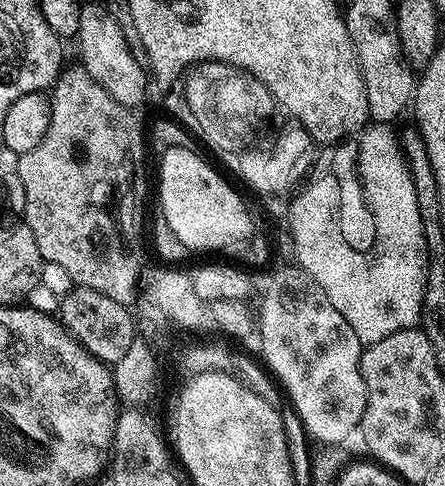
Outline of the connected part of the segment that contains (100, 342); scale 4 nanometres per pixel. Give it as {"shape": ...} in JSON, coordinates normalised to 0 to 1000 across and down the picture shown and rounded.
{"shape":[[[166,588],[160,603],[135,609],[133,663],[202,730],[238,751],[256,751],[288,724],[303,695],[303,648],[283,626],[249,619],[213,595]]]}

